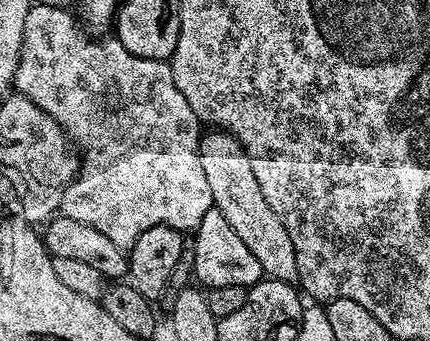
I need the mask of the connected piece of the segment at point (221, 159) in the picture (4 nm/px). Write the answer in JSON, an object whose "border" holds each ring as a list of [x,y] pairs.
{"border":[[[213,128],[202,133],[199,152],[199,164],[203,164],[215,209],[223,212],[227,224],[235,228],[239,240],[243,240],[243,244],[247,244],[247,249],[251,251],[251,256],[259,260],[262,275],[280,282],[296,283],[295,244],[291,244],[291,236],[287,236],[283,220],[275,216],[271,204],[267,204],[267,199],[263,197],[263,188],[259,188],[259,180],[255,180],[253,159],[245,153],[241,142],[224,130]]]}

